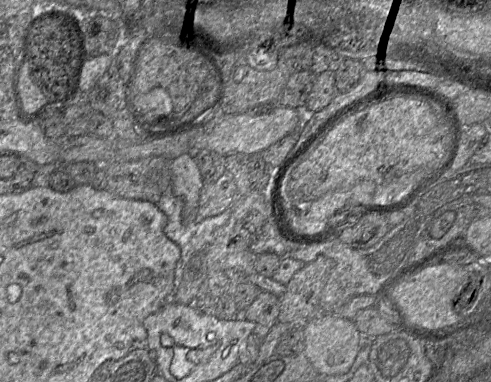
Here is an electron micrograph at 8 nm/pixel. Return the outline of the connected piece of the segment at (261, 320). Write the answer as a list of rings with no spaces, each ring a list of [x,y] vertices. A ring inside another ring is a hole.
[[[260,291],[253,303],[242,312],[242,317],[253,322],[252,334],[258,340],[264,340],[269,330],[277,323],[279,315],[279,297]]]

